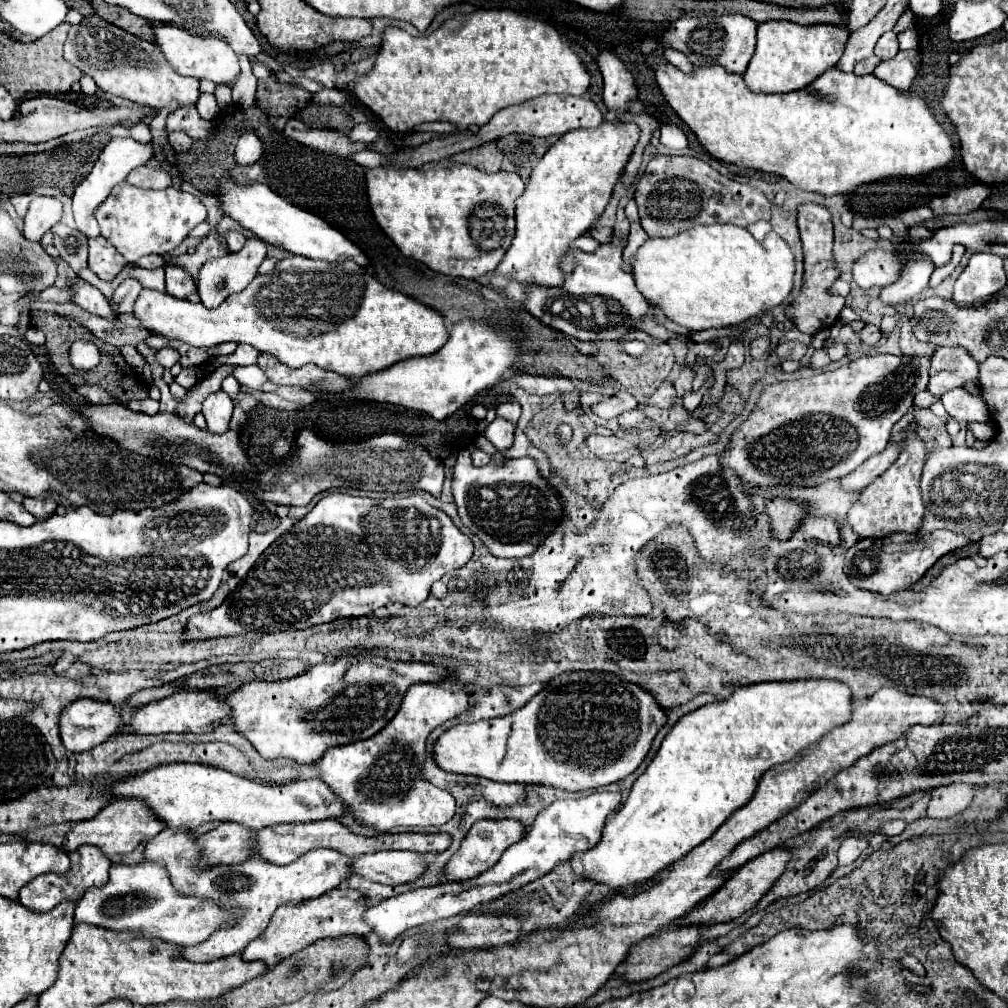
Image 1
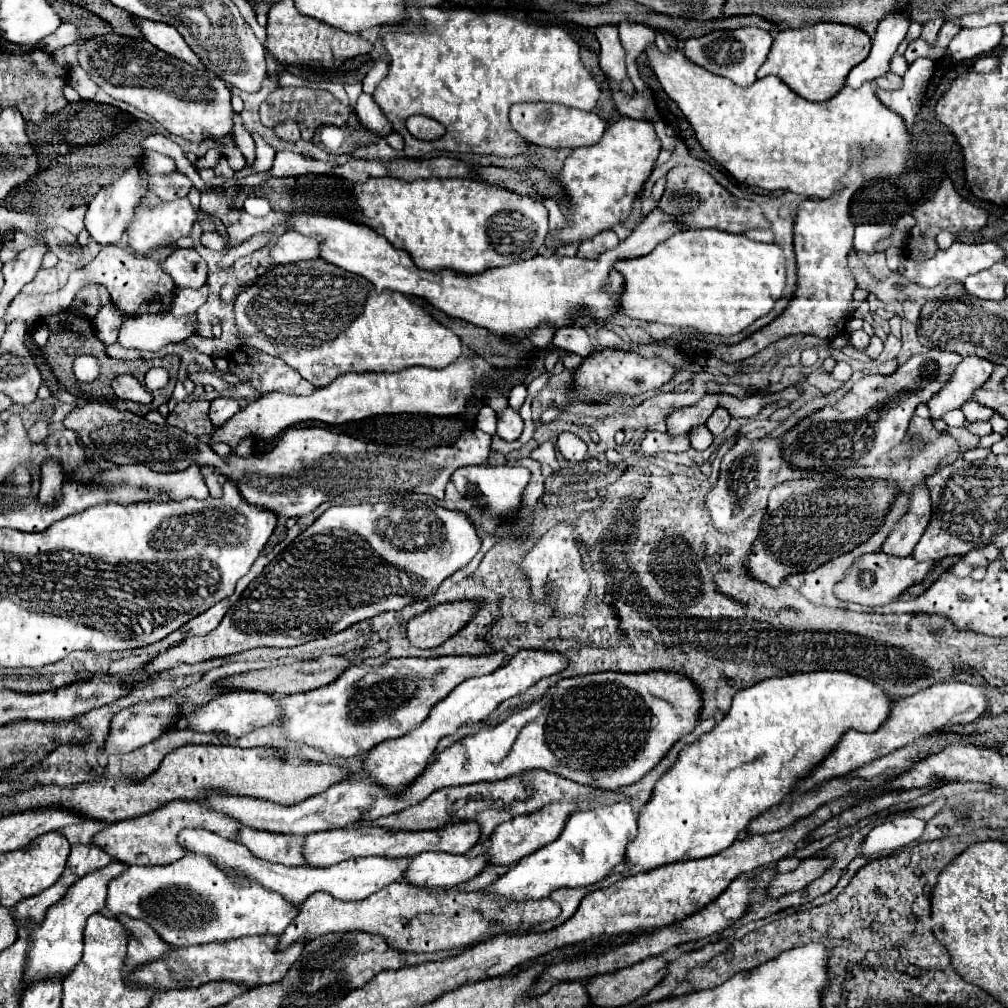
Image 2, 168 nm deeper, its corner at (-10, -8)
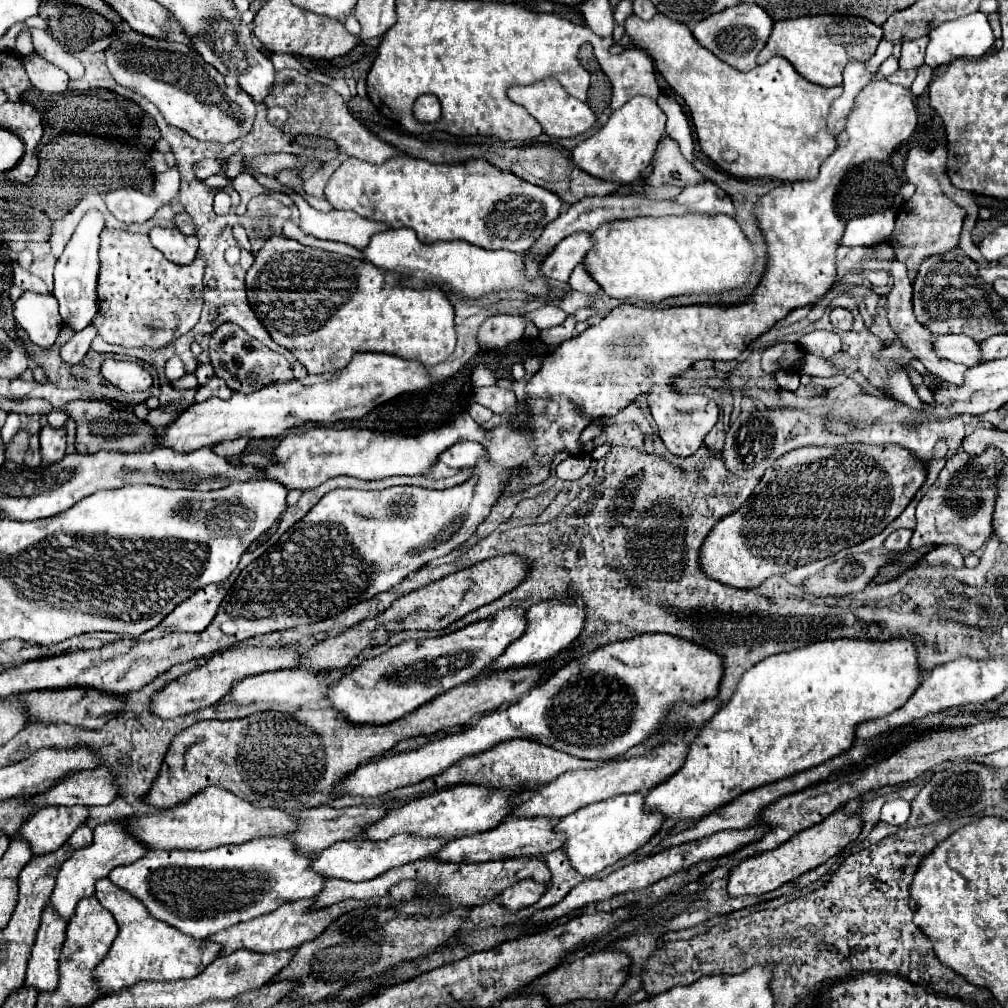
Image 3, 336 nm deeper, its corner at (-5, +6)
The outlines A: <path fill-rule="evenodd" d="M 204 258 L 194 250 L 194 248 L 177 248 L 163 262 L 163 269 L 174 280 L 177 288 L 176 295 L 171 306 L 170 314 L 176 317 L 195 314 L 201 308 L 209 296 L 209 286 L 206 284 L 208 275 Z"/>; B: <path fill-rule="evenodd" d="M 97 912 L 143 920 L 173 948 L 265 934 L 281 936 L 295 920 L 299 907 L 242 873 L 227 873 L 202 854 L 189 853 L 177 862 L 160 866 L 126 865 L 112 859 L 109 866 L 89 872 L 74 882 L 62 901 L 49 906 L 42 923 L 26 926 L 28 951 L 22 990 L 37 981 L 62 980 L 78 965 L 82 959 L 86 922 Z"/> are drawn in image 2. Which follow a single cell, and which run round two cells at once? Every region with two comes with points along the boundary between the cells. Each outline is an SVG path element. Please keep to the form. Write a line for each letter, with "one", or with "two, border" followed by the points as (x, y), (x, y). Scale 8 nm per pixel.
A: two, border (205, 283), (197, 288), (177, 289)
B: two, border (129, 866), (108, 883), (104, 907), (106, 911)

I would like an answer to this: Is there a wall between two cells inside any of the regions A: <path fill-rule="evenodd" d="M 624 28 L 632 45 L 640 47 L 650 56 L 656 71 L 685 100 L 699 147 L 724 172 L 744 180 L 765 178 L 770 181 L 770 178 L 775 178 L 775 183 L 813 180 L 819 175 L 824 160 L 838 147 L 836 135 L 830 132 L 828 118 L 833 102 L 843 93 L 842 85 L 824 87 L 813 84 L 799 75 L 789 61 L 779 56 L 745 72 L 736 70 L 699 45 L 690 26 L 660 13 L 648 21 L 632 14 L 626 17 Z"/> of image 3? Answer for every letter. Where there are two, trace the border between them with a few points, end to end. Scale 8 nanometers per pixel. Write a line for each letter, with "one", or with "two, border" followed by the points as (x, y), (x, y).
A: one

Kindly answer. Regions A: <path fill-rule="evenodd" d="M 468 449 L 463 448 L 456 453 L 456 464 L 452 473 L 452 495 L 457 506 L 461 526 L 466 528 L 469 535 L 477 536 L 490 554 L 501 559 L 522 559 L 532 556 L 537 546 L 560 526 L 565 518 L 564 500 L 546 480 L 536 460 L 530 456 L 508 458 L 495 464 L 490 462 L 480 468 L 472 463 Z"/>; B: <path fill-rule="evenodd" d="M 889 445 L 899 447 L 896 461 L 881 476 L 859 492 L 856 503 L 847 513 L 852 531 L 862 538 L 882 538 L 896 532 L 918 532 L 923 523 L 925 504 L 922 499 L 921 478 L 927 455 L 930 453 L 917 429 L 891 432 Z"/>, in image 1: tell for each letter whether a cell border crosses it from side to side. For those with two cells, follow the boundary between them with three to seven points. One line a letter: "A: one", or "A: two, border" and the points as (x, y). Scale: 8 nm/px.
A: one
B: one

